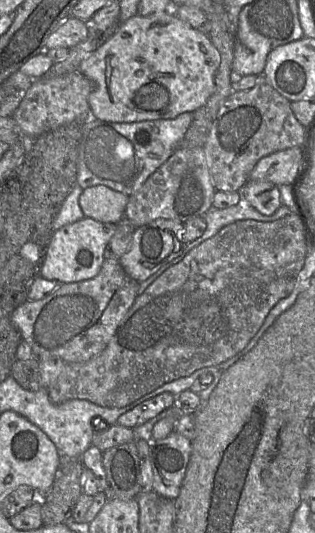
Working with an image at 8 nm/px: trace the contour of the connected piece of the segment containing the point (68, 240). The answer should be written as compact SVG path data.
M84 217L53 232L40 276L58 283L72 283L94 278L105 261L104 250L114 235L115 226L116 224Z

